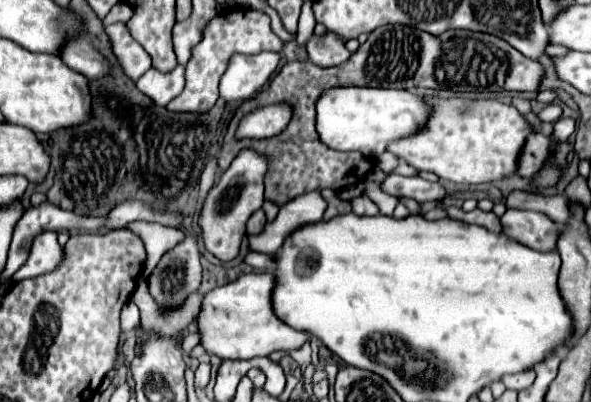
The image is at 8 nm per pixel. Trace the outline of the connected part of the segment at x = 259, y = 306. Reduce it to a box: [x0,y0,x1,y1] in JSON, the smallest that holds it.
[198,273,310,359]

